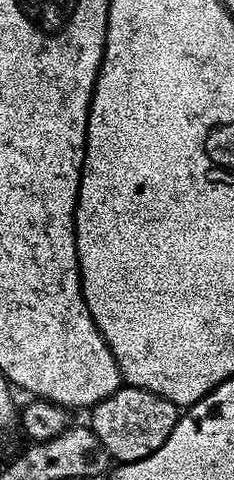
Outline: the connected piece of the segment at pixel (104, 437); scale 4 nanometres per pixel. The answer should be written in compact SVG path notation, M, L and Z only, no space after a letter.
M121 386L117 392L110 394L110 398L90 409L90 427L113 461L129 464L154 454L154 450L158 450L158 446L170 438L181 415L177 404L150 390Z

